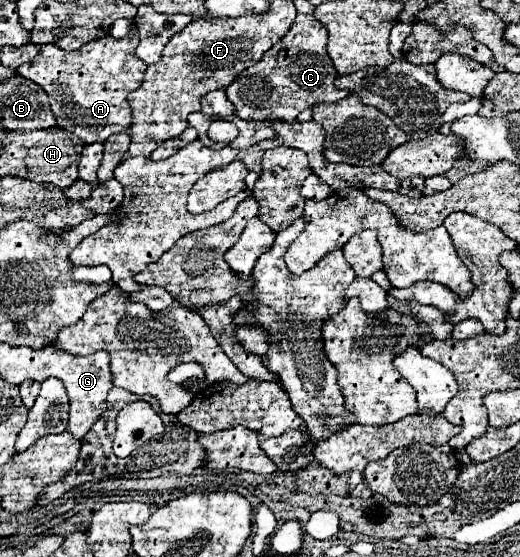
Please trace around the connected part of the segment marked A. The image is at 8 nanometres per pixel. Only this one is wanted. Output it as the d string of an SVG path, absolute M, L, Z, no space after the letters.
M133 27L123 39L105 35L83 45L77 51L65 51L57 45L43 45L41 53L27 61L17 73L41 85L49 95L51 111L57 119L57 127L75 133L83 143L105 141L109 135L125 131L131 125L131 107L127 93L135 91L147 69L147 63L135 57L139 45L139 33Z

